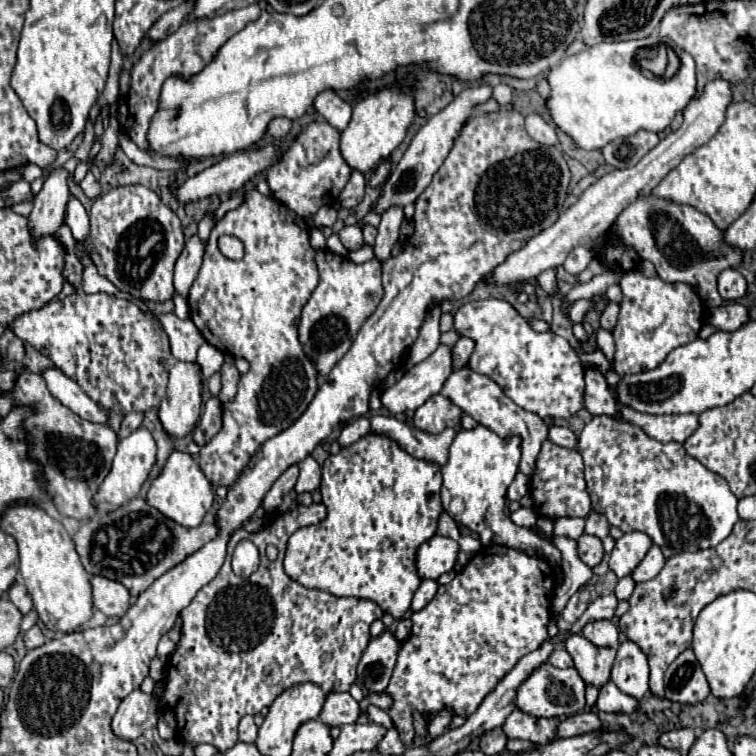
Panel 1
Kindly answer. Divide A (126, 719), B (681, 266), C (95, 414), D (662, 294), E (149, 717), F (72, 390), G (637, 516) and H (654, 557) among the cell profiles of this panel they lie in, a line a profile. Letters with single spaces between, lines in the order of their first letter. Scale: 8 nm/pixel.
A E
B
C F
D
G
H

